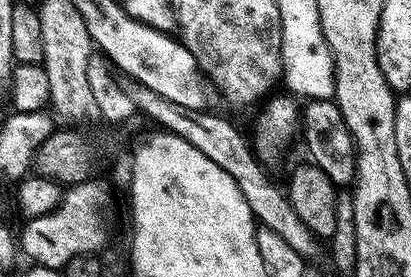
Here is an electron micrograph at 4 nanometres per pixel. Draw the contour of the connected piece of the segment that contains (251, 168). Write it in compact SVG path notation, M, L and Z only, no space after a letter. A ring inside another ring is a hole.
M135 81L129 82L126 90L136 106L137 112L149 115L160 126L157 128L190 141L190 145L194 145L194 149L206 153L206 157L210 157L210 161L214 161L214 165L218 165L218 169L222 169L226 173L230 173L230 177L234 177L234 185L238 185L246 205L250 205L253 219L261 226L278 233L290 245L290 249L294 249L302 256L311 256L310 254L316 249L316 239L312 236L315 235L313 228L304 223L302 217L298 217L294 205L288 200L281 184L279 187L278 184L272 183L265 165L257 159L253 144L247 138L244 140L243 133L230 120L223 119L220 115L208 115L207 110L189 113L183 107L175 107L170 101L166 101L166 97L154 93L154 89L146 89L146 85Z

